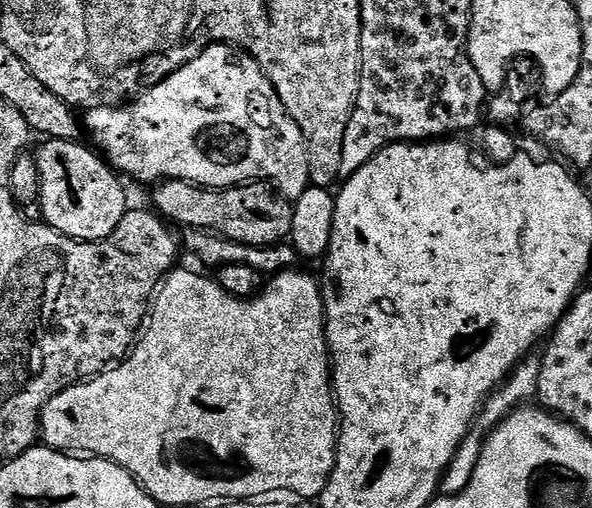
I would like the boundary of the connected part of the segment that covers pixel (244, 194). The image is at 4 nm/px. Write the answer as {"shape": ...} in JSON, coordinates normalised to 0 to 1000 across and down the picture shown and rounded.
{"shape":[[[277,354],[258,378],[258,407],[267,423],[289,443],[302,441],[307,453],[361,457],[427,488],[461,488],[478,478],[493,453],[492,396],[443,358],[405,362],[399,370],[345,370],[338,362],[319,362],[316,354]]]}

